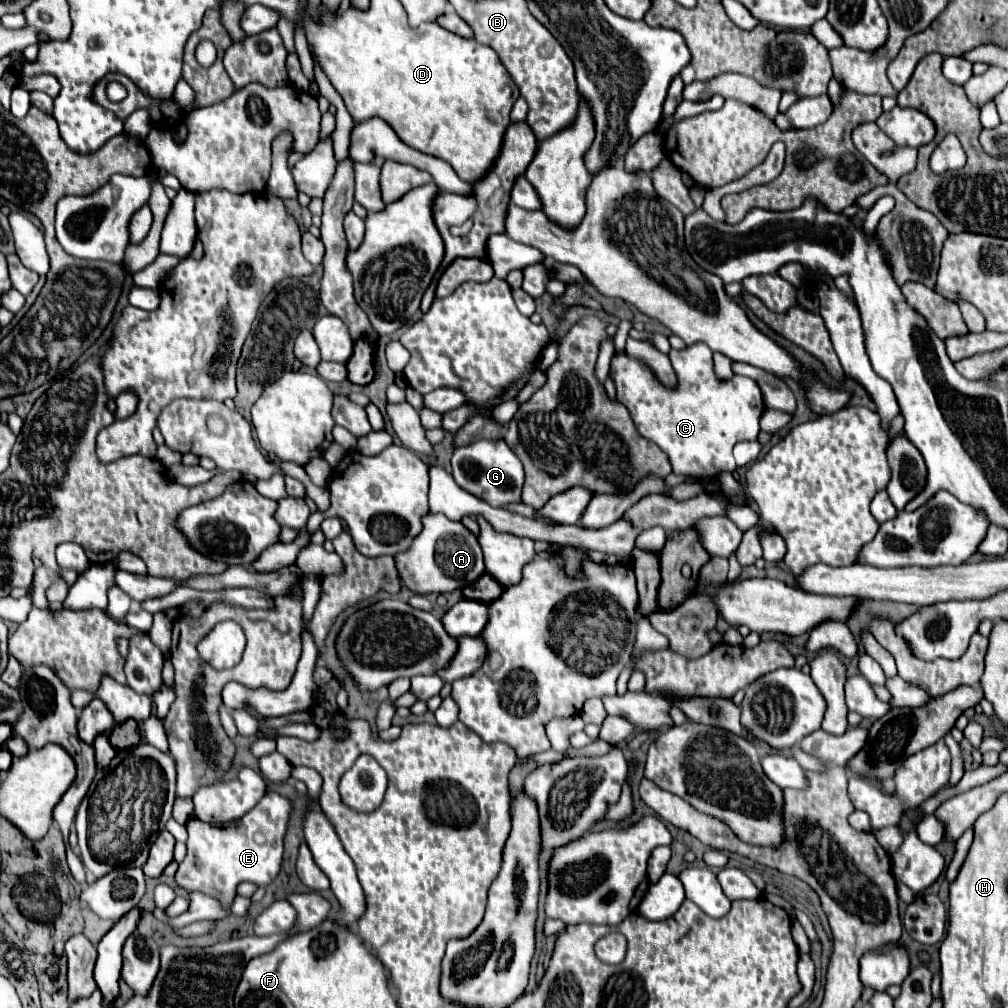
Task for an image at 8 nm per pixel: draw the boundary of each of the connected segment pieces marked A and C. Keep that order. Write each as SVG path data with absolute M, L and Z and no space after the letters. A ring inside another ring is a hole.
M426 514L422 524L424 530L414 540L412 548L396 556L396 566L406 588L418 594L442 594L470 586L470 582L476 582L486 572L478 538L462 522L450 520L444 514Z
M702 342L684 350L672 350L672 366L678 376L676 390L664 388L642 362L626 354L614 356L610 374L616 382L618 402L630 410L638 432L670 456L674 474L708 480L720 470L734 472L734 444L756 440L760 432L758 420L766 408L760 388L752 378L738 374L726 382L718 380L714 374L712 350Z

